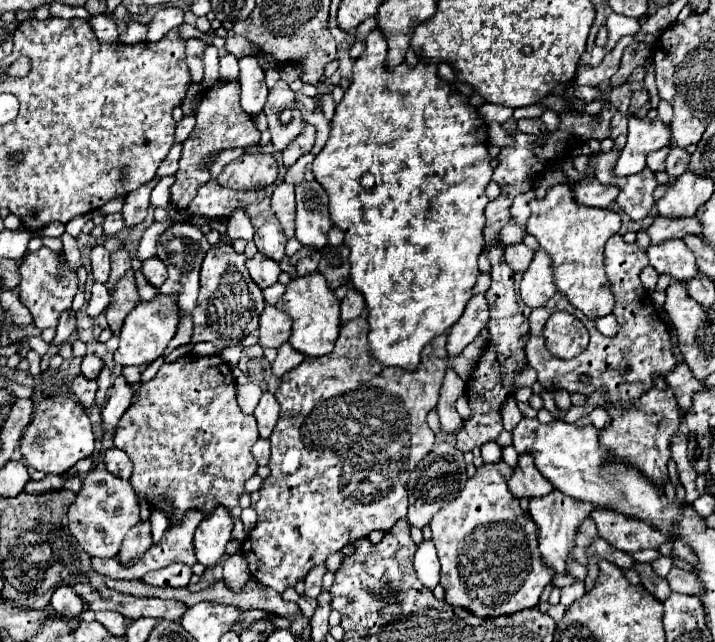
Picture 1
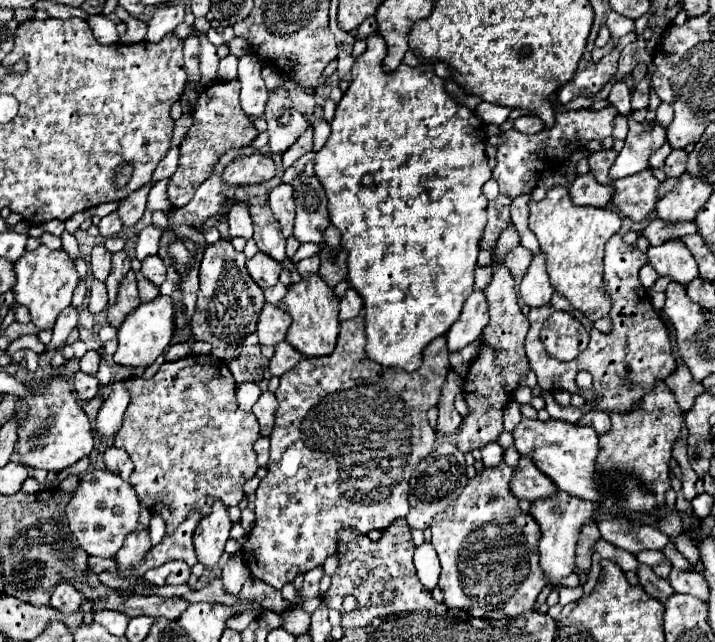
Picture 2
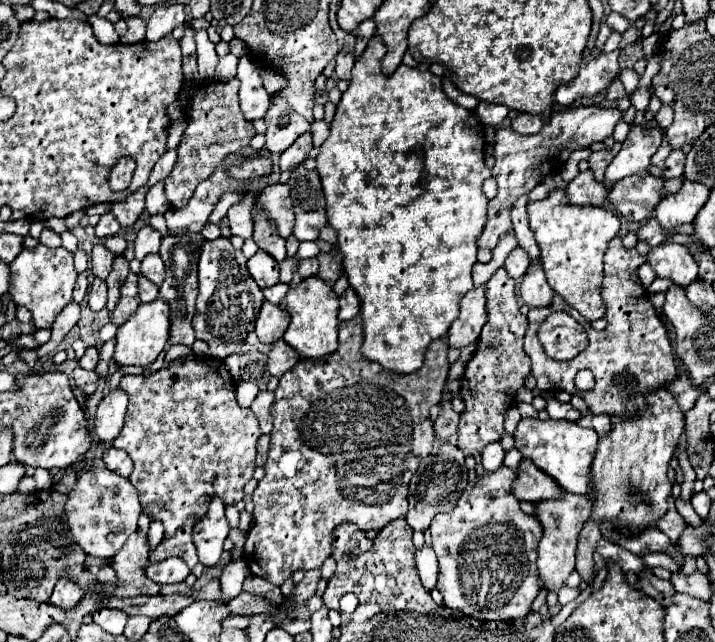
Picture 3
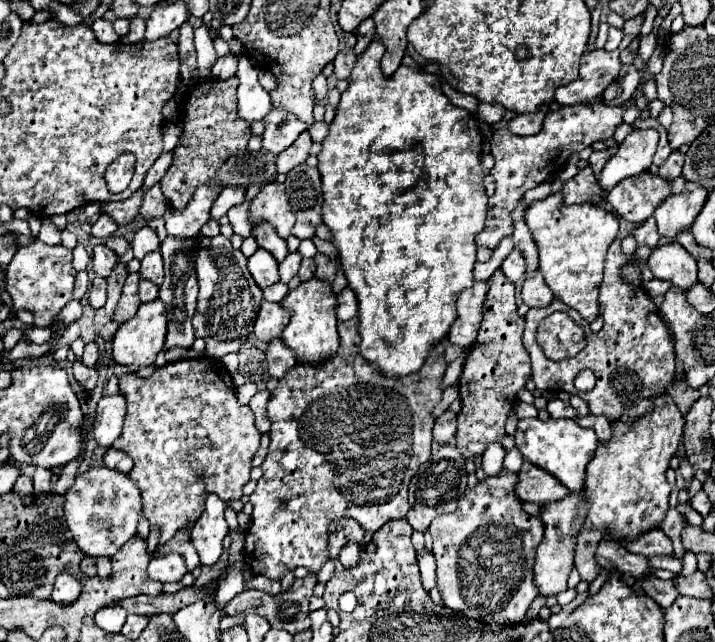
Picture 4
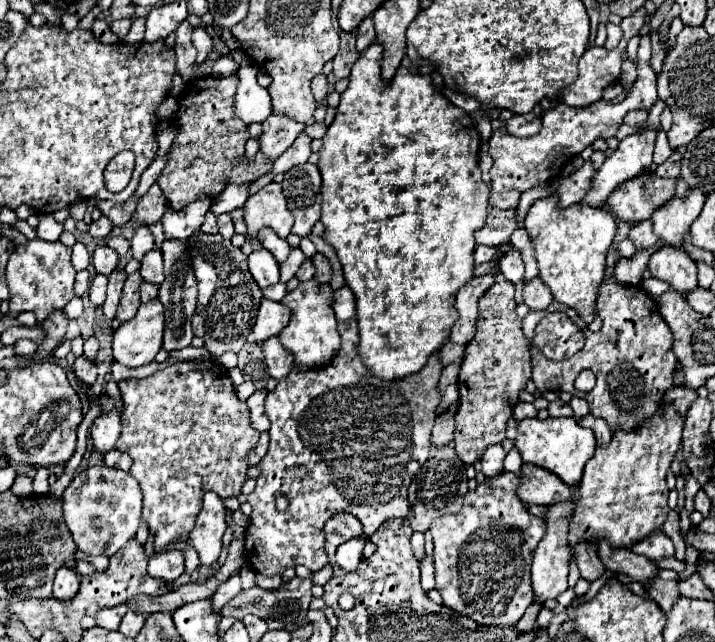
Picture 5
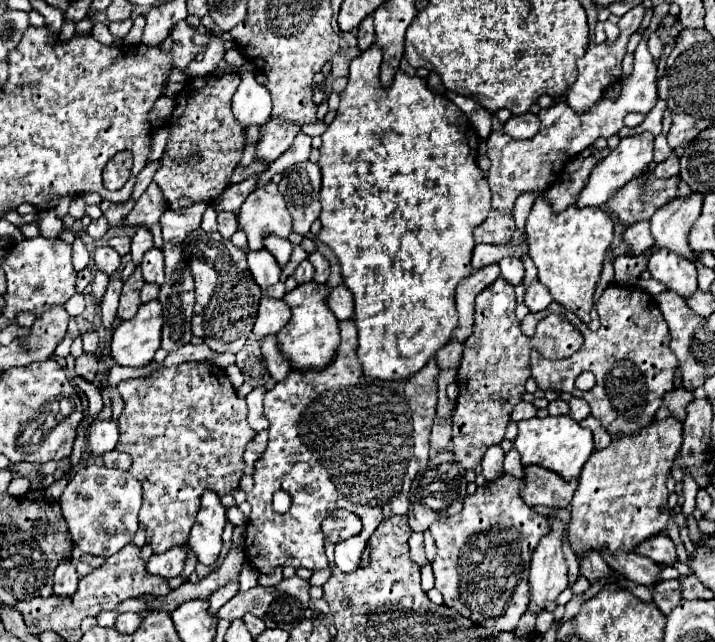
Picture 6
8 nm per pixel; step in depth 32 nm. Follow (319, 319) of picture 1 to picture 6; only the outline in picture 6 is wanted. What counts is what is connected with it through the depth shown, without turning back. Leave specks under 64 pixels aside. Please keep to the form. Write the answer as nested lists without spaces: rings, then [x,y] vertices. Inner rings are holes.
[[[304,282],[292,292],[286,292],[284,302],[292,310],[290,322],[278,332],[278,344],[280,350],[290,358],[292,366],[298,370],[318,370],[330,364],[334,358],[338,346],[340,346],[340,332],[338,332],[338,320],[332,314],[332,310],[326,304],[330,288],[326,284],[318,282]]]

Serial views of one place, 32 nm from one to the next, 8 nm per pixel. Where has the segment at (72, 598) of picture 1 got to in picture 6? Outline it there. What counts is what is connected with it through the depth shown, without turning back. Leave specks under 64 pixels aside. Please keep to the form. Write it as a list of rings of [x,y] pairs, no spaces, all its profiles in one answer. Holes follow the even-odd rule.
[[[62,560],[54,572],[54,594],[64,596],[64,598],[72,596],[78,588],[78,580],[80,580],[80,576],[78,576],[74,564],[68,560]]]

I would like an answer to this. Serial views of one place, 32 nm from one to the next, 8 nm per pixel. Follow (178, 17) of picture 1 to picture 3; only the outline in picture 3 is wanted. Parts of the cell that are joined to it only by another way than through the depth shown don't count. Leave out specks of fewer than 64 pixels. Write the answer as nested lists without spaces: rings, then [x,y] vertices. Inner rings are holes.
[[[168,4],[168,6],[158,6],[148,20],[148,42],[158,42],[166,34],[170,34],[176,26],[184,24],[184,6],[182,4]]]

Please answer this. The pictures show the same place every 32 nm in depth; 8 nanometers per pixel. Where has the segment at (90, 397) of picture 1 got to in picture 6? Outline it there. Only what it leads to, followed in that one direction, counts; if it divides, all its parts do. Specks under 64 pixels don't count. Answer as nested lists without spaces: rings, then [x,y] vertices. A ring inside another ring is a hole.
[[[82,354],[76,358],[76,374],[88,382],[94,382],[98,374],[98,358],[90,354]]]

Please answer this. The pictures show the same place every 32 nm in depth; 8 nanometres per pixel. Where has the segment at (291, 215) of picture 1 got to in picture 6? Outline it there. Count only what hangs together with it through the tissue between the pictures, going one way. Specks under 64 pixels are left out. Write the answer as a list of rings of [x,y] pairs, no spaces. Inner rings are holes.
[[[270,182],[254,190],[240,208],[238,222],[244,226],[250,250],[262,250],[262,232],[270,232],[278,238],[288,238],[292,232],[292,216],[278,190],[278,184]]]

